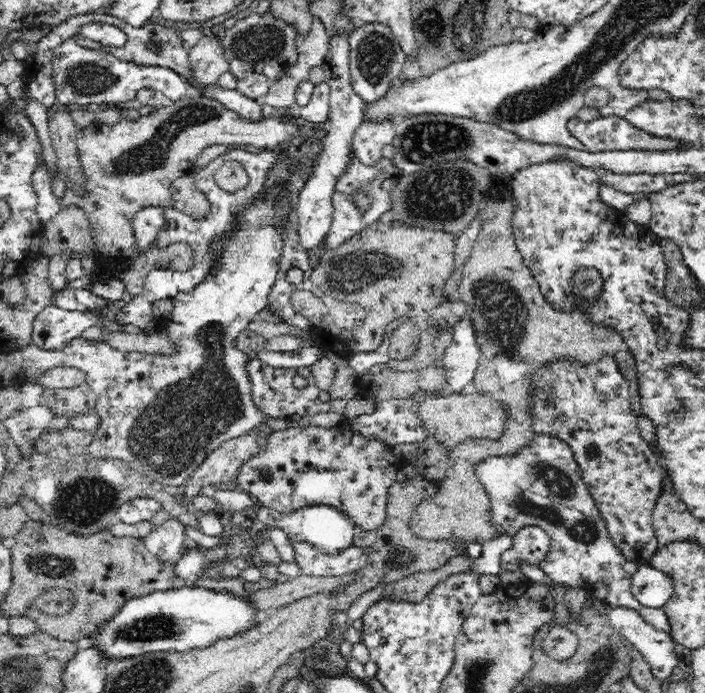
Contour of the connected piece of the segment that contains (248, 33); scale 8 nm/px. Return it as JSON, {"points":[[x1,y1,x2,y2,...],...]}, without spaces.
{"points":[[272,7,260,14,250,13,249,16,238,20,231,28,223,29,216,37,228,71,234,75,234,80,237,82,236,90,248,98,259,101,268,92,272,82,278,80,282,72,298,62,297,46,301,39,300,26,275,14]]}

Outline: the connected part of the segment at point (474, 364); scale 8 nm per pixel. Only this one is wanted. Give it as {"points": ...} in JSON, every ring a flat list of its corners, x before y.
{"points":[[468,319,458,320,453,327,453,341,445,348,443,365,449,392,464,390,476,376,480,351,476,345,474,327]]}

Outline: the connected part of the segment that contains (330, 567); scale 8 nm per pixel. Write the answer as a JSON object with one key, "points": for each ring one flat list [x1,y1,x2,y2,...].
{"points":[[292,542,294,561,302,575,321,576,329,579,351,576,366,566,367,549,352,545,337,555,324,554,314,545,306,542]]}

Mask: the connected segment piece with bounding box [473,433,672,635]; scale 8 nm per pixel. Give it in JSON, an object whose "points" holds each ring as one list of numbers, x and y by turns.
{"points":[[534,433,527,446,524,446,515,454,505,456,488,456,473,466,478,484,482,485,484,492,488,494,492,514,492,524,500,537,508,537,513,540,515,534,526,526,536,525,542,527,551,538,550,552,541,569,556,585,564,585,566,588,581,588,584,584,606,585,607,603,611,606,625,606,638,611,640,616,660,632,671,634,672,625,663,608,652,608,640,604,630,588,631,574,622,566,627,561,622,553,612,542,607,533,606,523,599,516,599,510,594,505,588,489,582,481,578,465,572,457,571,449,565,442,559,441,550,435]]}

